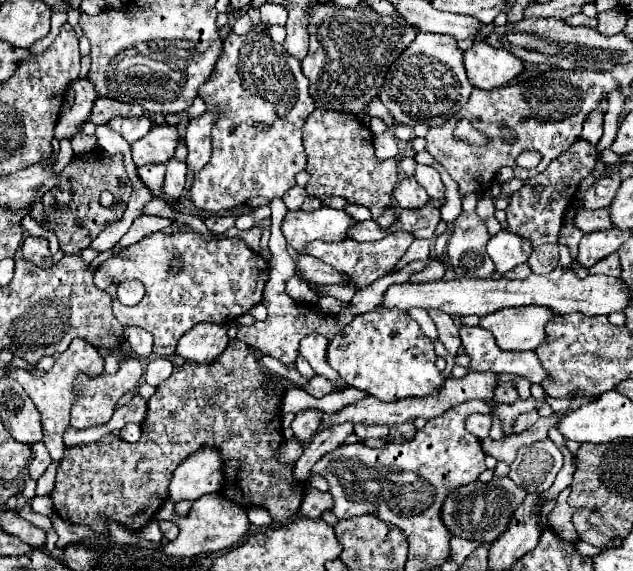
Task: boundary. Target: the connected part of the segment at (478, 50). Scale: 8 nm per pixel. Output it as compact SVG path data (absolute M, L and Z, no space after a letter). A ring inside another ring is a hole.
M478 41L474 43L466 53L464 53L464 65L466 65L466 73L468 79L472 81L474 87L478 89L496 89L502 85L508 85L514 77L518 77L524 71L524 63L520 59L516 59L512 53L504 51L504 49L494 49L492 45Z

